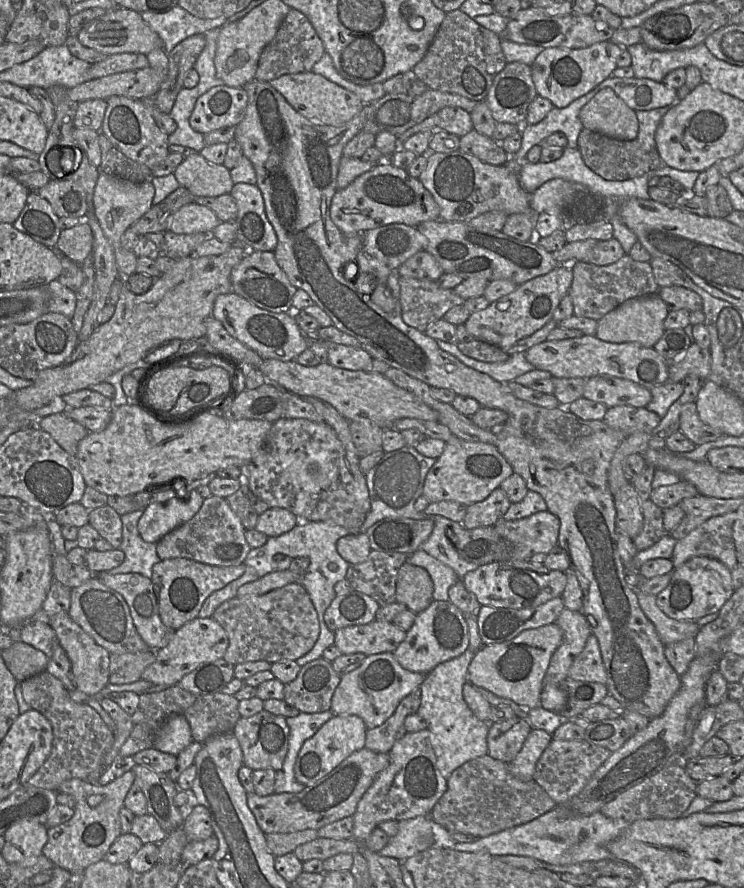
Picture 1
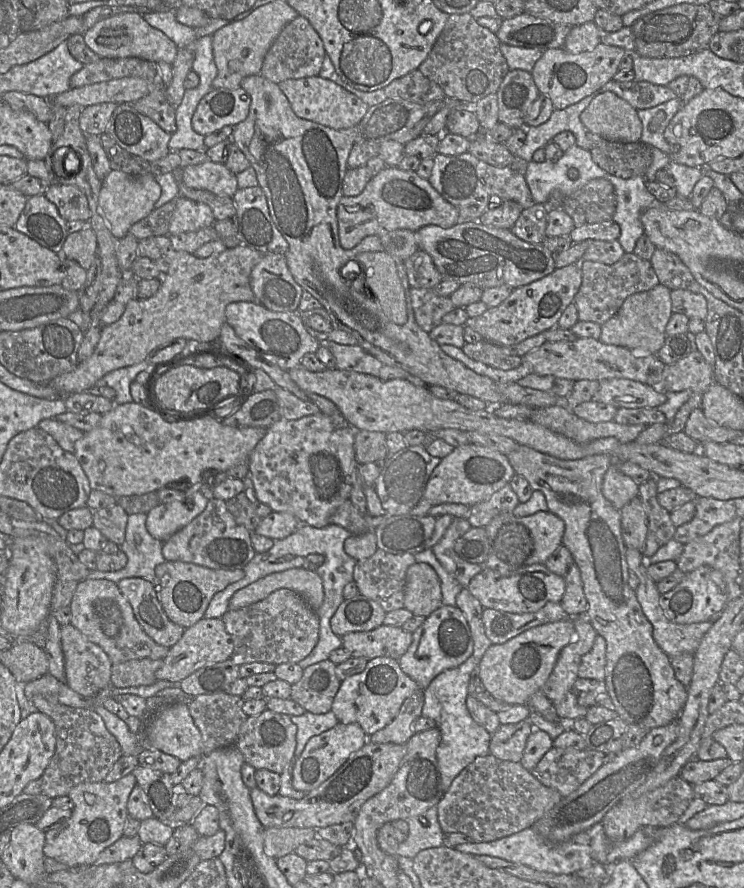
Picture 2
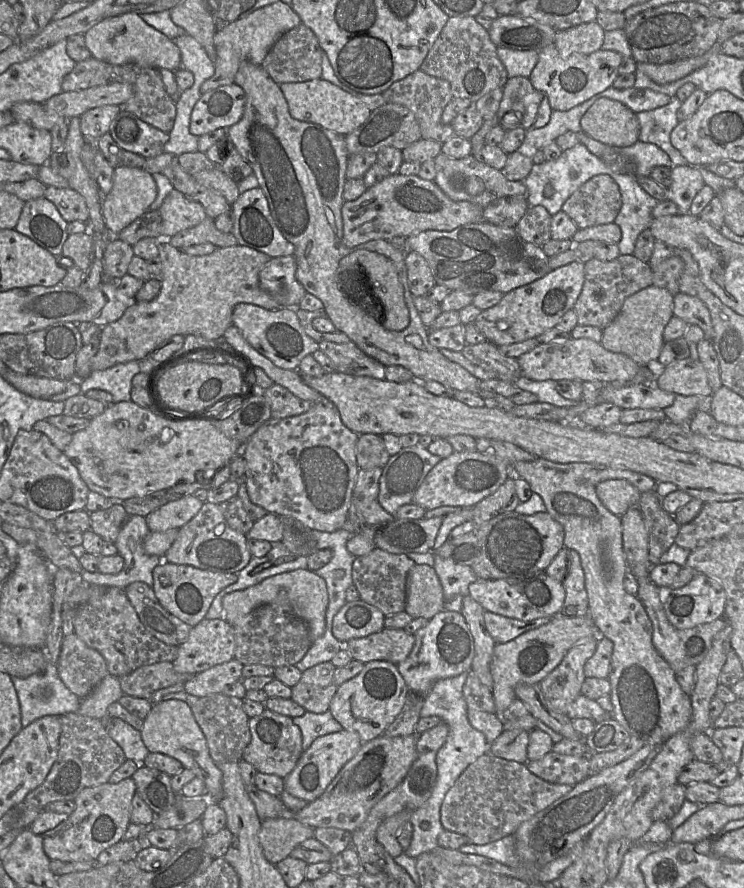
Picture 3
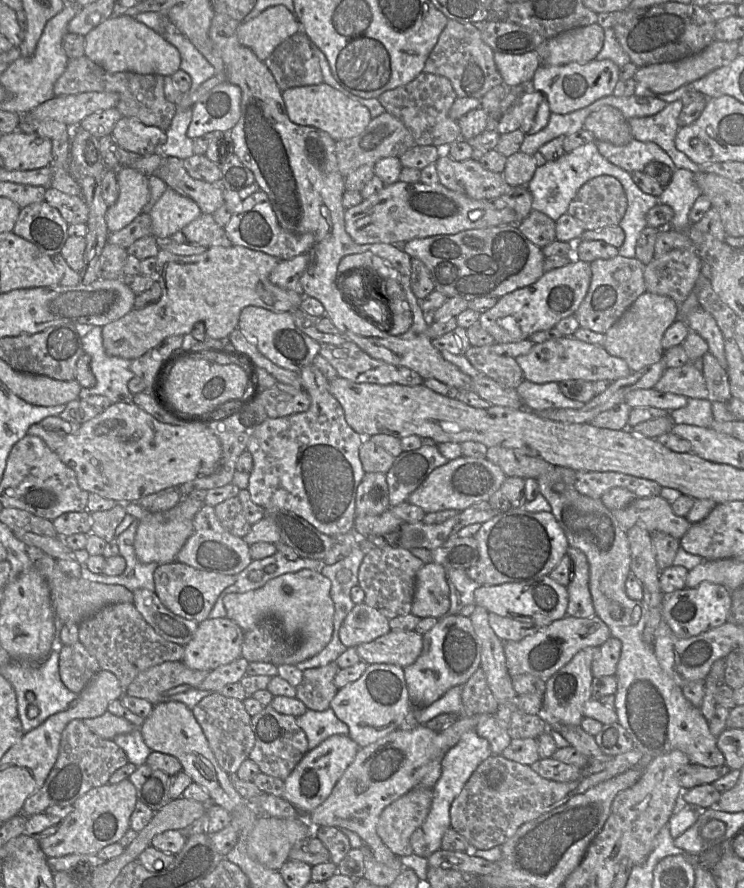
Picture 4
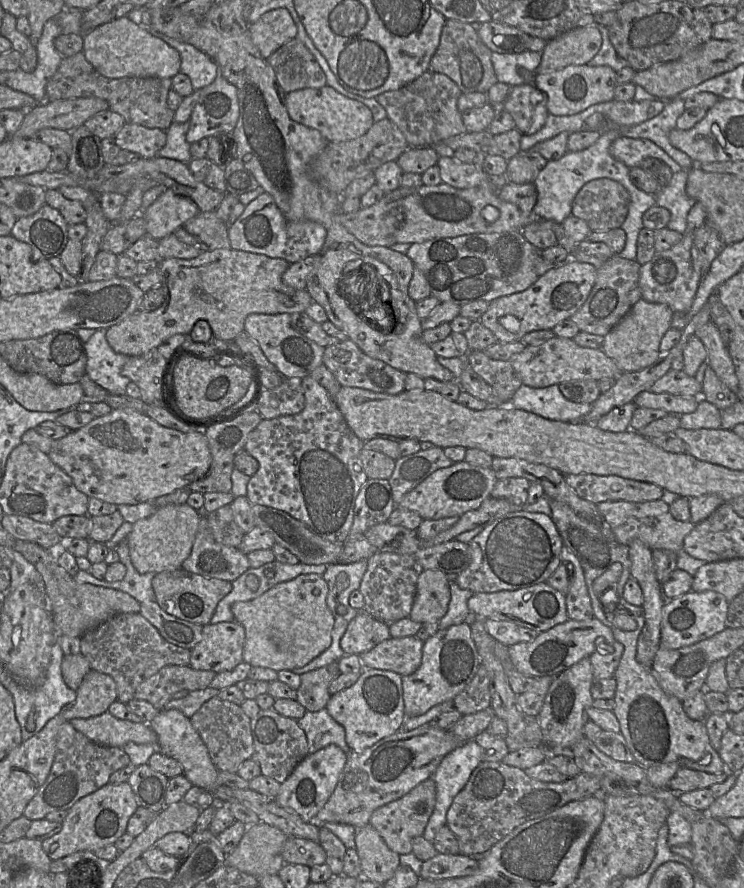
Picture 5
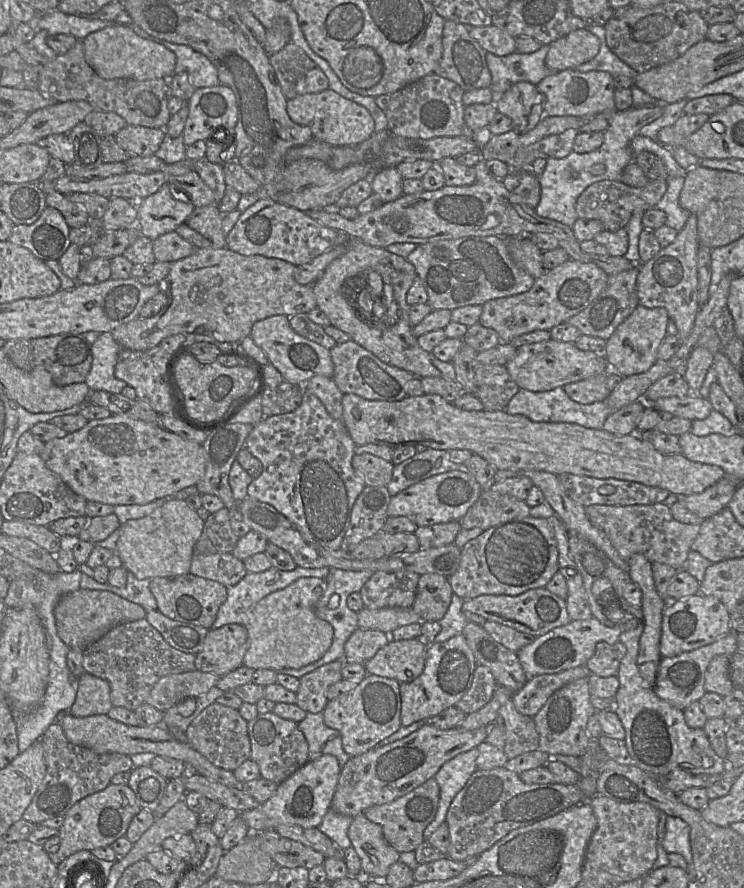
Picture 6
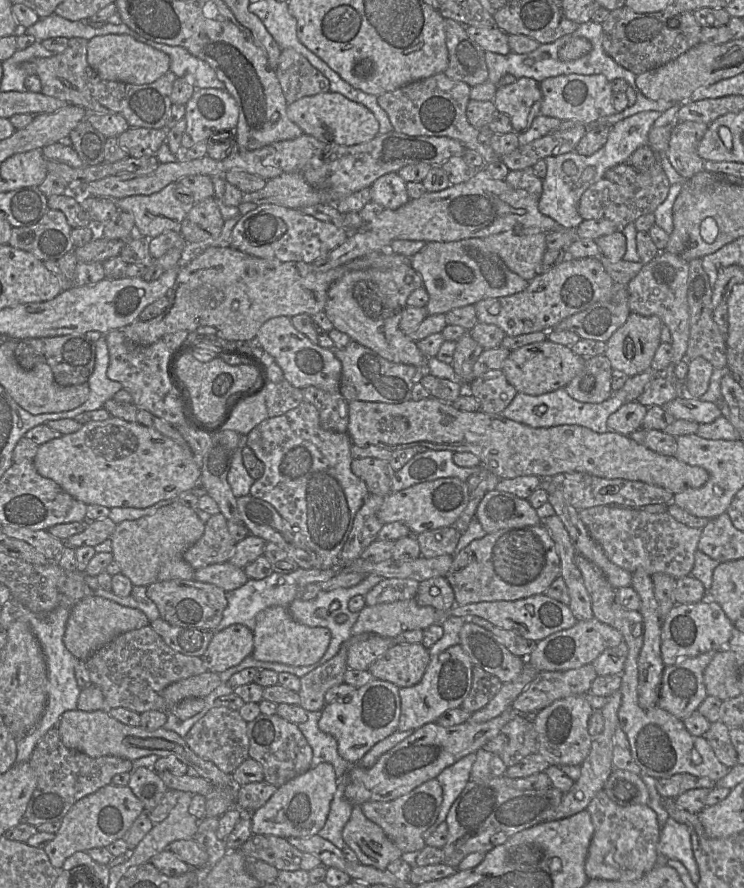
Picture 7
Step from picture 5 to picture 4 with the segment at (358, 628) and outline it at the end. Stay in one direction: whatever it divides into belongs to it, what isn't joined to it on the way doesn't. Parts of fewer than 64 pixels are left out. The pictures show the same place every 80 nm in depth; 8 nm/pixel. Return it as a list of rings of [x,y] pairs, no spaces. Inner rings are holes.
[[[365,603],[355,604],[345,617],[339,638],[347,648],[356,647],[387,634],[389,619]]]

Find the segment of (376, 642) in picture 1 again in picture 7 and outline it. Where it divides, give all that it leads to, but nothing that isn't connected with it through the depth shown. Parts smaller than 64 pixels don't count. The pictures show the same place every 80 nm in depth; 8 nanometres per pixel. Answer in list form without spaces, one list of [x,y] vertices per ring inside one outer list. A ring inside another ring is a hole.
[[[395,643],[371,664],[368,671],[374,678],[391,682],[399,688],[410,687],[420,682],[429,664],[430,658],[429,648],[424,647],[422,643]]]

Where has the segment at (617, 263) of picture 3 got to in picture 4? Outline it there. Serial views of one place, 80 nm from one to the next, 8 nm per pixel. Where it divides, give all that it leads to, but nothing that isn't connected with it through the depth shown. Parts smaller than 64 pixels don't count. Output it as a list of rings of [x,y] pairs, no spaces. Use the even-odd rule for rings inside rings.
[[[620,254],[611,259],[597,259],[590,263],[591,282],[588,292],[575,312],[580,327],[605,334],[644,292],[645,264],[636,257],[627,258]]]

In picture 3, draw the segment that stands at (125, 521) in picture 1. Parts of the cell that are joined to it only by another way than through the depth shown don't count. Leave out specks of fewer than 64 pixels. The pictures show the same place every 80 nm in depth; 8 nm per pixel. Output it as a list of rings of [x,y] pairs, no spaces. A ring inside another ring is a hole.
[[[130,516],[115,542],[117,554],[124,559],[123,569],[117,574],[102,574],[98,571],[83,570],[80,573],[83,583],[125,589],[133,582],[144,582],[153,588],[153,570],[162,563],[163,557],[148,555],[145,552],[144,540],[150,532],[145,517]]]

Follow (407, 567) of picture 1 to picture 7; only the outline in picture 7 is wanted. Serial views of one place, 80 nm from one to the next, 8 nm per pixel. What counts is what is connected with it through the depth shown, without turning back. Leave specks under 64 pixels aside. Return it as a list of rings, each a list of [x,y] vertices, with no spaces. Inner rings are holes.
[[[445,577],[419,582],[415,600],[420,606],[432,606],[440,612],[448,612],[456,604],[453,588]]]

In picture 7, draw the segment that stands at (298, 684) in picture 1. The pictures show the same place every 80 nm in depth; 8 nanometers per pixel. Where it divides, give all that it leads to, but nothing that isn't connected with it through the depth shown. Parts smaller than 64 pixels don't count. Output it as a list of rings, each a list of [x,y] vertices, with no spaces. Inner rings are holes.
[[[374,633],[353,635],[344,642],[338,653],[329,661],[300,678],[299,705],[306,711],[322,711],[325,704],[325,693],[332,687],[344,682],[347,667],[349,644],[361,641]]]

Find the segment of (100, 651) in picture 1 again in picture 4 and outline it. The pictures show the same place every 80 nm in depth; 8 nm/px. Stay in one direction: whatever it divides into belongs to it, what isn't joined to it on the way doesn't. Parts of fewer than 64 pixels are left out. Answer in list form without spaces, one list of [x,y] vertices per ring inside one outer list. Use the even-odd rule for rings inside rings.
[[[77,641],[59,649],[59,676],[63,685],[79,695],[101,670],[97,659]]]

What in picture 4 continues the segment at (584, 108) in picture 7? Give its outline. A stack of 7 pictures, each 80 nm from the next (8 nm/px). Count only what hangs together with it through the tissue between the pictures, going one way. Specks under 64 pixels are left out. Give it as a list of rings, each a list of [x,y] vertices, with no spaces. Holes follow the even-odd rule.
[[[594,59],[585,64],[571,62],[559,66],[542,63],[534,73],[531,87],[547,97],[552,113],[568,114],[612,95],[619,81],[619,69],[620,67],[609,59]]]

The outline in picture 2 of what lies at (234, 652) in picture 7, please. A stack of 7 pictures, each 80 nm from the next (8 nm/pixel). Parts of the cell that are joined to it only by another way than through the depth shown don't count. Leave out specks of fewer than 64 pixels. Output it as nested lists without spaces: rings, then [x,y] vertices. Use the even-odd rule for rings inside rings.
[[[202,618],[191,627],[185,629],[181,639],[169,648],[164,663],[155,676],[157,680],[180,683],[196,670],[230,659],[234,649],[232,636],[227,632],[221,618]]]

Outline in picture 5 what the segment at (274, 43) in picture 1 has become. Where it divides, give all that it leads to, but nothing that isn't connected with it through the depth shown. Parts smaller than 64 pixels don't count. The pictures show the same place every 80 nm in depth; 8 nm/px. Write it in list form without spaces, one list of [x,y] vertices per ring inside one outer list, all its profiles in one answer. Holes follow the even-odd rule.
[[[297,37],[278,48],[267,61],[285,93],[327,85],[316,58]]]

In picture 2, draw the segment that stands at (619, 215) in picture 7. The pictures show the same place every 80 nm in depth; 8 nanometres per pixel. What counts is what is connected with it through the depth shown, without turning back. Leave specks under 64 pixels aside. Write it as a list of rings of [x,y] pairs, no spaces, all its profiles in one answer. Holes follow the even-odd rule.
[[[604,178],[592,179],[566,197],[562,209],[573,219],[575,227],[612,221],[616,211],[614,186]]]

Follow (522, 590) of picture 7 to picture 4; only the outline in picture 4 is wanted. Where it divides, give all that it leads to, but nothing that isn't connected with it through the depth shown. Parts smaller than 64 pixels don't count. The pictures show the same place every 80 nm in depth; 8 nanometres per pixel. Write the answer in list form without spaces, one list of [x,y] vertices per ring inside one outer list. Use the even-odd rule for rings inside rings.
[[[523,508],[498,512],[481,524],[474,535],[479,550],[478,561],[466,570],[479,585],[526,583],[549,575],[567,553],[567,537],[551,512],[529,512]]]

